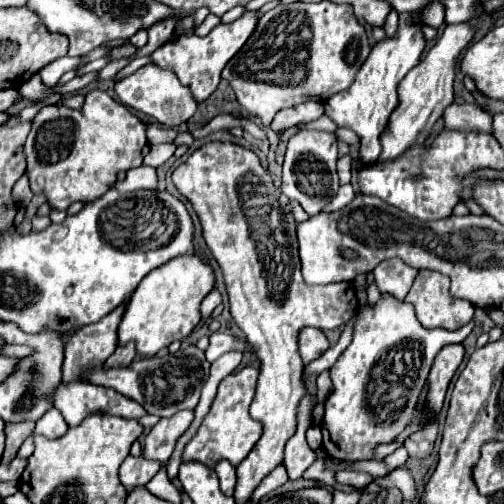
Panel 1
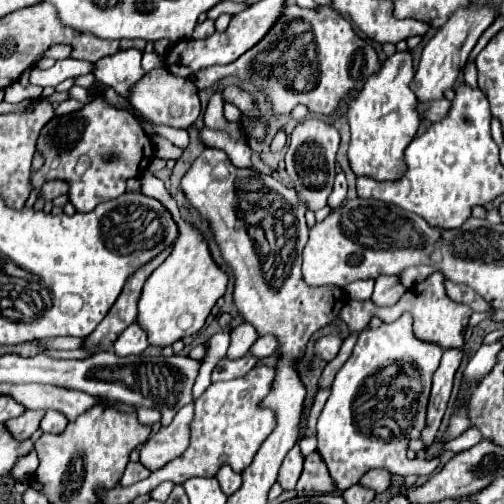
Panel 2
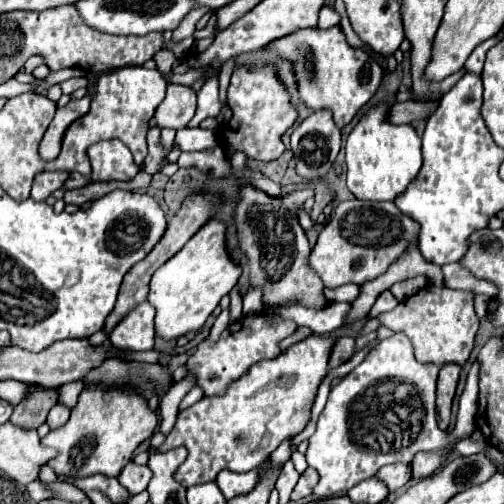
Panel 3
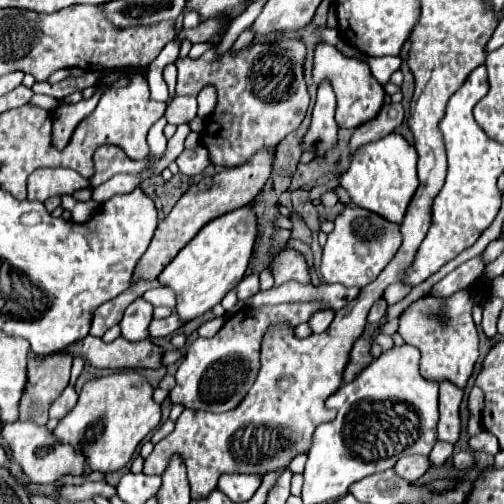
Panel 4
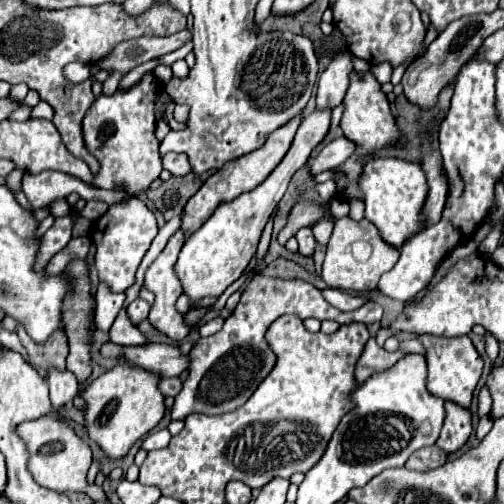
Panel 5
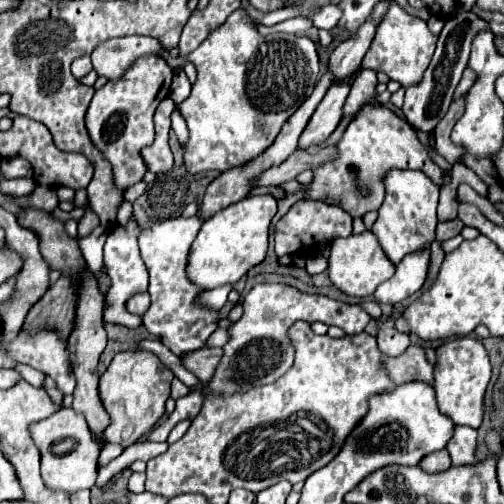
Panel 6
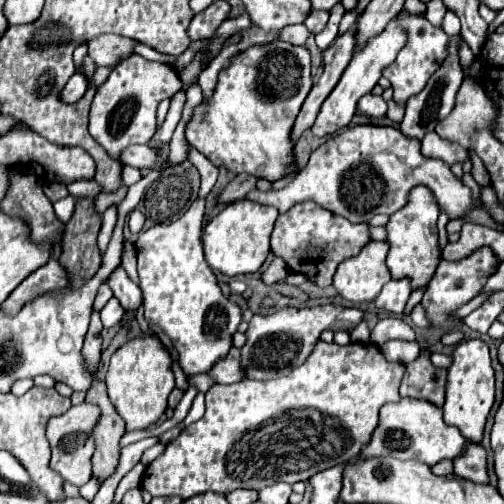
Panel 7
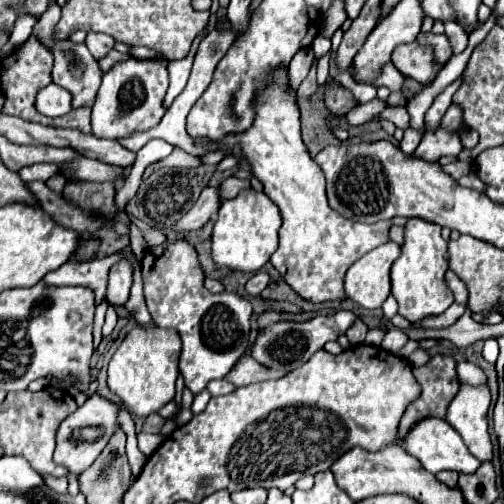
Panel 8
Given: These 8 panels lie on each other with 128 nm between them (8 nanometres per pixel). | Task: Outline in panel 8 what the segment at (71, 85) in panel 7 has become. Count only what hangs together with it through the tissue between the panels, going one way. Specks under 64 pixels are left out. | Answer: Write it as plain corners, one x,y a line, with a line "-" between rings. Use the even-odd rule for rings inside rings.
48,84
48,88
44,88
38,94
36,108
38,108
38,112
52,116
52,118
64,116
72,110
72,94
58,84

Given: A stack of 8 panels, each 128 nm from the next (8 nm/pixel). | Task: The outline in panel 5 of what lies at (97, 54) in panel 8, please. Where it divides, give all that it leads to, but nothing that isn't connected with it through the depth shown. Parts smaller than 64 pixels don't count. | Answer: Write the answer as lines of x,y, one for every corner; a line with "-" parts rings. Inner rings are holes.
182,30
176,32
172,36
166,38
152,38
152,36
144,36
144,38
134,38
134,40
126,40
124,44
118,44
112,52
112,56
108,56
108,60
98,62
100,68
110,68
114,70
112,78
108,78
104,82
102,94
114,94
118,90
118,82
120,78
132,70
134,66
148,62
156,56
168,54
178,50
180,46
192,42
192,32
190,30

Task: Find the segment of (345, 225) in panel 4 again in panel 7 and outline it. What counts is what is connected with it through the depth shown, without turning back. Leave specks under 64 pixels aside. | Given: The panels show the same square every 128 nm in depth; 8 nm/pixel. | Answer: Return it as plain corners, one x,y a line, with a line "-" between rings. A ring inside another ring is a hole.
370,240
356,256
342,260
334,274
336,292
350,302
370,302
392,278
386,266
386,242

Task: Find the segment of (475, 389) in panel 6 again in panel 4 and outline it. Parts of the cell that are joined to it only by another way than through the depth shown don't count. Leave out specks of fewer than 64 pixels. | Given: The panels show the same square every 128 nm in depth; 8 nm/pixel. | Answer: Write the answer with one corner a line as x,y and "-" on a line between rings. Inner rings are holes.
464,288
454,292
448,298
422,296
412,302
402,314
398,324
398,334
404,342
416,346
422,352
420,374
428,380
452,380
460,388
466,386
466,380
472,374
472,368
478,360
478,330
472,320
474,288

